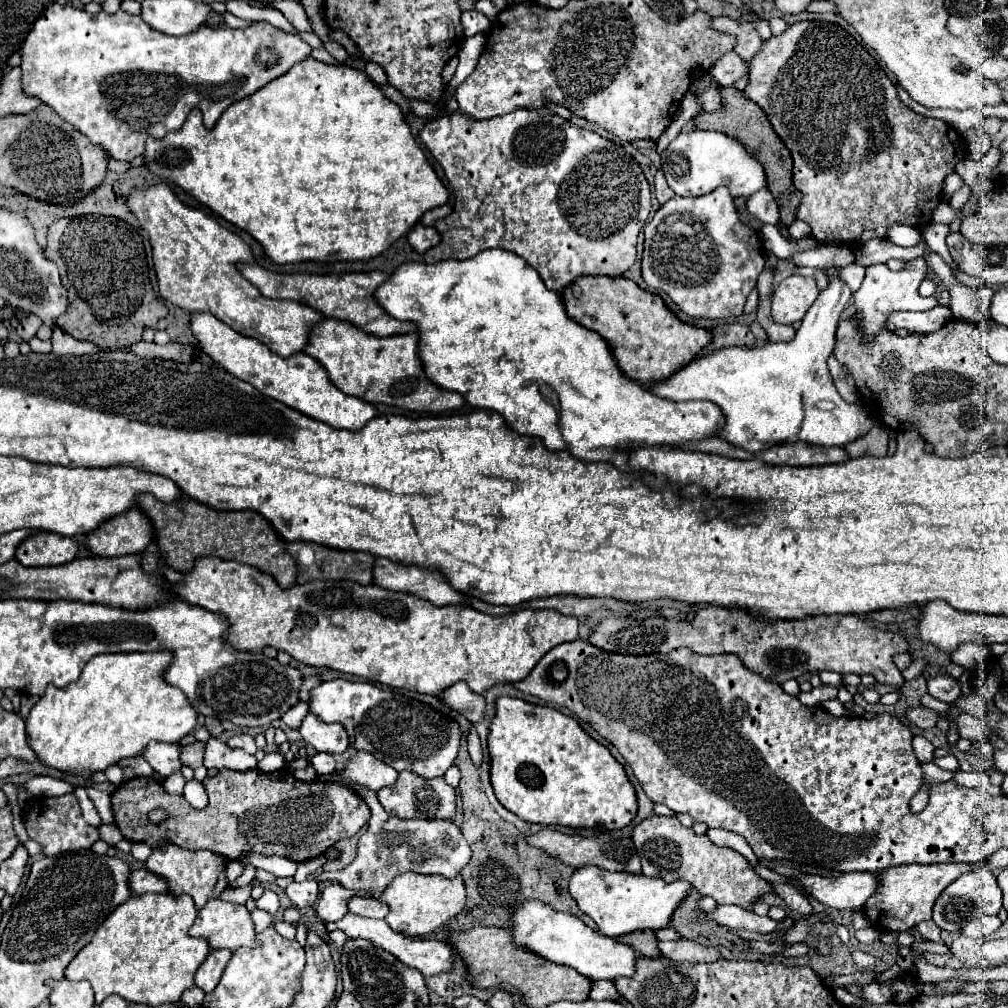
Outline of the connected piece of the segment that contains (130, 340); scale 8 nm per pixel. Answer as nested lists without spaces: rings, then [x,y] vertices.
[[[75,216],[59,218],[49,226],[45,256],[59,266],[61,282],[69,290],[69,310],[59,318],[59,328],[77,340],[89,340],[101,348],[127,348],[141,342],[145,328],[155,328],[155,324],[167,316],[167,306],[155,298],[149,266],[145,258],[141,234],[127,222],[111,216]]]

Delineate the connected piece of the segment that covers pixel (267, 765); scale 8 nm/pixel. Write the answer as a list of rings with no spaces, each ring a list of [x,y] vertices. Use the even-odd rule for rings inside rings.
[[[279,752],[267,754],[267,756],[265,756],[263,760],[259,760],[259,764],[257,764],[257,768],[263,770],[263,772],[279,770],[279,768],[283,768],[283,766],[285,766],[285,758],[283,758],[283,754],[279,754]]]

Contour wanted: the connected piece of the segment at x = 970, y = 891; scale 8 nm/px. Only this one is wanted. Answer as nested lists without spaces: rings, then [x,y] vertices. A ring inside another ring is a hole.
[[[977,868],[959,876],[953,884],[949,884],[933,906],[933,922],[945,932],[959,932],[973,918],[983,914],[997,914],[1001,910],[1001,890],[997,886],[997,878],[991,870]]]

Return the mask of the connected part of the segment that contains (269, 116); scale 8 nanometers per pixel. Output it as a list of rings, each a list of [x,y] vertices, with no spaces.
[[[315,58],[303,60],[301,64],[293,66],[293,70],[289,70],[285,76],[279,76],[273,82],[269,82],[267,86],[263,86],[259,92],[251,94],[249,98],[243,98],[241,102],[231,104],[221,114],[221,118],[217,120],[217,124],[211,130],[205,128],[201,110],[195,108],[193,112],[189,112],[181,130],[169,132],[161,140],[153,140],[149,136],[149,140],[145,142],[143,160],[145,160],[145,168],[153,176],[173,182],[175,186],[183,188],[189,196],[193,196],[197,202],[211,208],[215,214],[219,214],[227,222],[249,232],[265,248],[267,256],[277,264],[291,264],[291,262],[305,262],[305,260],[325,262],[331,254],[337,254],[341,260],[369,260],[369,258],[381,254],[383,250],[387,250],[399,236],[407,234],[425,210],[437,208],[437,206],[445,204],[449,198],[445,186],[441,184],[441,180],[437,178],[433,168],[429,166],[423,150],[411,136],[411,130],[405,122],[401,108],[395,102],[391,102],[367,78],[365,72],[359,72],[351,66],[329,66],[329,64],[317,62]]]

